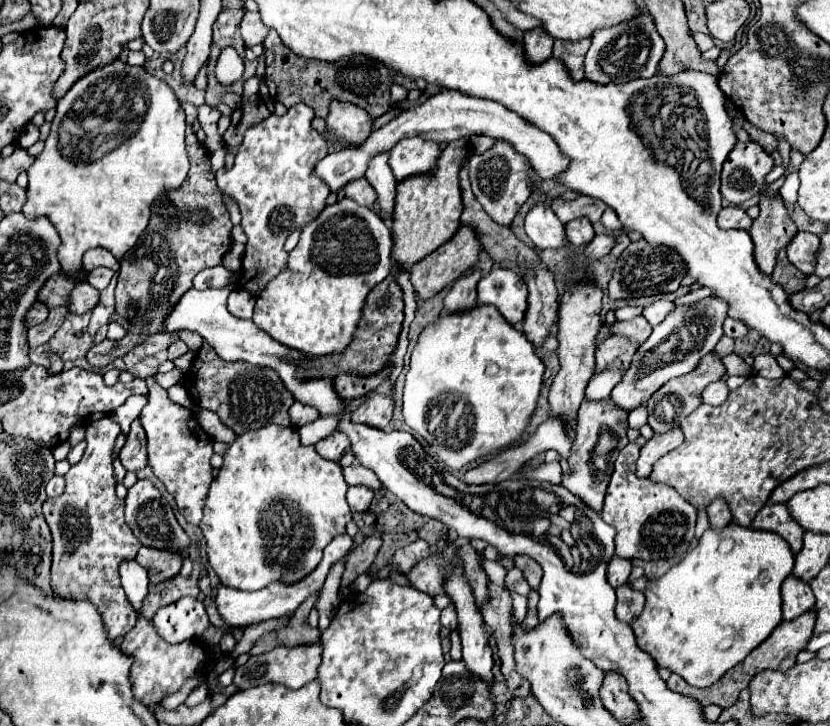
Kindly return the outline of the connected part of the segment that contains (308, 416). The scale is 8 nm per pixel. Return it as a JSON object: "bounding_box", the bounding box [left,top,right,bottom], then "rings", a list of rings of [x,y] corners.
{"bounding_box":[289,401,319,427],"rings":[[[295,401],[289,409],[289,415],[291,415],[291,425],[293,427],[303,427],[305,423],[311,423],[319,417],[319,411],[315,407],[309,407],[309,405],[303,405],[299,401]]]}

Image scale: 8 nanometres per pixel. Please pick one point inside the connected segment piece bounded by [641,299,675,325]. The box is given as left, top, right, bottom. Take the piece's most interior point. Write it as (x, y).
(655, 313)

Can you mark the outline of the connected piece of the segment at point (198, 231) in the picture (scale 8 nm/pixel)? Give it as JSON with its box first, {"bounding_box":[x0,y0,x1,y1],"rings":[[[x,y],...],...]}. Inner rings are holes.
{"bounding_box":[87,101,231,367],"rings":[[[179,101],[183,103],[183,111],[187,115],[187,153],[189,153],[189,163],[191,169],[187,173],[187,179],[183,181],[183,185],[179,189],[167,189],[167,193],[161,193],[155,199],[155,205],[151,205],[151,221],[147,225],[147,229],[143,231],[143,235],[139,237],[139,241],[135,243],[135,247],[123,257],[121,261],[121,269],[119,269],[119,281],[115,287],[115,301],[117,301],[117,313],[123,315],[123,311],[127,309],[129,301],[137,303],[137,315],[135,319],[127,321],[131,325],[131,333],[125,335],[119,341],[111,341],[111,339],[103,339],[101,343],[97,343],[93,349],[89,349],[87,353],[87,361],[93,367],[107,367],[109,363],[113,363],[117,357],[123,357],[131,347],[135,347],[137,343],[145,341],[149,335],[161,333],[163,331],[163,321],[167,317],[167,313],[171,311],[171,307],[179,301],[179,297],[193,287],[193,277],[207,267],[215,267],[221,263],[223,255],[231,249],[231,221],[229,221],[229,213],[227,207],[223,203],[223,193],[215,183],[215,173],[211,169],[211,161],[209,161],[209,151],[205,149],[205,145],[201,145],[191,129],[193,121],[197,119],[197,107],[193,103],[187,101]]]}

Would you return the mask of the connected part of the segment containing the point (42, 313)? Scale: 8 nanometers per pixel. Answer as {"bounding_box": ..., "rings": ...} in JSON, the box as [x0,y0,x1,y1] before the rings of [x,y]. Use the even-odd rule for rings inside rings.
{"bounding_box":[25,303,49,327],"rings":[[[35,303],[27,313],[25,313],[25,325],[27,327],[33,327],[33,325],[39,325],[47,319],[47,313],[49,309],[43,305],[43,303]]]}

